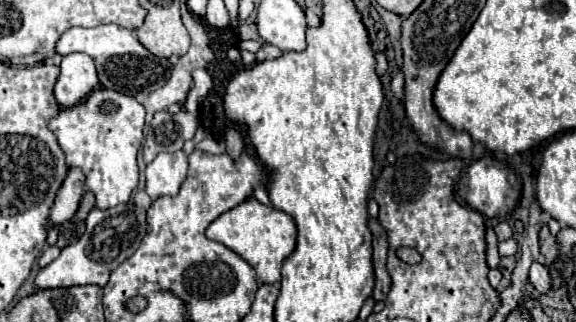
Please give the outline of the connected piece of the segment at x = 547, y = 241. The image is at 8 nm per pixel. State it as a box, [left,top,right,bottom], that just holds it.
[540,224,560,262]

